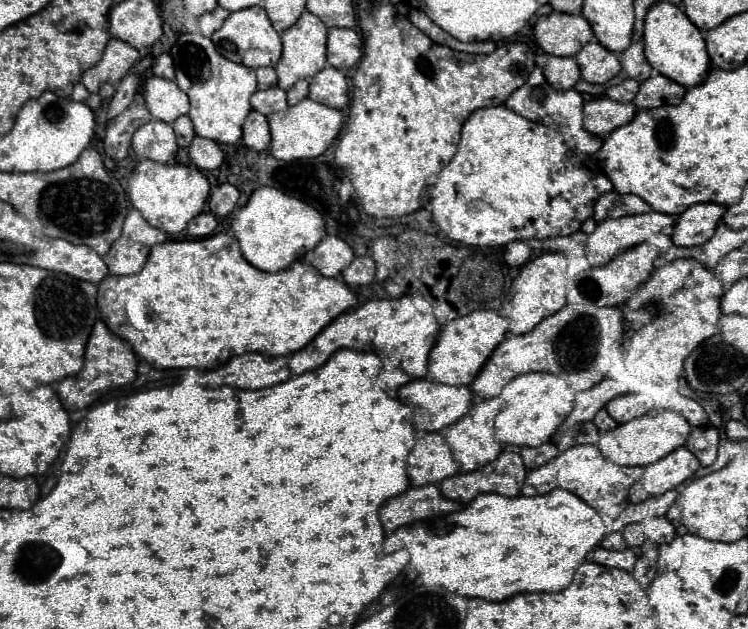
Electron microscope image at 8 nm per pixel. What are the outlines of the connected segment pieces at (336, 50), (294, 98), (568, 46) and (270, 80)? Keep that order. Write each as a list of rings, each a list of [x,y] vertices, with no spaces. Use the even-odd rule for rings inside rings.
[[[331,27],[327,37],[327,61],[337,69],[349,69],[357,63],[359,51],[359,37],[353,29],[347,27]]]
[[[305,79],[297,81],[293,87],[289,87],[289,89],[287,89],[287,101],[289,101],[289,105],[295,105],[295,103],[297,103],[297,101],[301,101],[303,97],[307,97],[307,93],[309,93],[307,81],[305,81]]]
[[[553,11],[537,19],[533,33],[541,49],[553,55],[577,55],[593,39],[593,27],[581,13]]]
[[[259,67],[257,69],[257,81],[259,89],[265,89],[269,85],[277,85],[277,73],[273,67]]]

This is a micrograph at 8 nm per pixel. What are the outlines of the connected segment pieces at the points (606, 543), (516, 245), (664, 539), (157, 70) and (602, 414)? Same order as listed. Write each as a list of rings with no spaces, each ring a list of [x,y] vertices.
[[[611,533],[601,543],[605,549],[625,549],[625,539],[621,533]]]
[[[517,239],[517,241],[513,241],[509,245],[509,249],[505,253],[505,261],[509,265],[513,265],[513,267],[519,267],[519,265],[523,265],[529,259],[529,255],[531,255],[531,249],[527,247],[527,243],[521,241],[521,239]]]
[[[649,517],[643,519],[641,525],[643,525],[643,533],[657,545],[665,545],[675,539],[675,527],[665,517]]]
[[[167,53],[159,55],[159,57],[155,59],[151,71],[153,71],[153,75],[165,77],[165,79],[173,79],[173,77],[175,77],[175,69],[173,69],[173,59],[171,59],[171,55],[167,55]]]
[[[601,409],[601,411],[597,413],[597,417],[595,417],[595,425],[597,425],[601,431],[611,431],[611,429],[615,429],[619,423],[617,423],[615,419],[611,419],[605,409]]]

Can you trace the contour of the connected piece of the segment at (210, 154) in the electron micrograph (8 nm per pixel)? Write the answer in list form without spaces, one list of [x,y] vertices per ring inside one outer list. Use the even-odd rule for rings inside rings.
[[[195,135],[189,145],[189,155],[199,169],[217,169],[223,163],[223,151],[217,141]]]

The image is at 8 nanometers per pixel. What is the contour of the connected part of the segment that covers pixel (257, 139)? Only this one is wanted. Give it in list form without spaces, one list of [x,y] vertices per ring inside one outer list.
[[[255,109],[249,111],[249,115],[245,117],[245,123],[243,123],[243,135],[241,135],[243,143],[247,147],[253,147],[253,149],[265,149],[271,141],[271,135],[269,135],[269,125],[267,125],[267,117]]]

